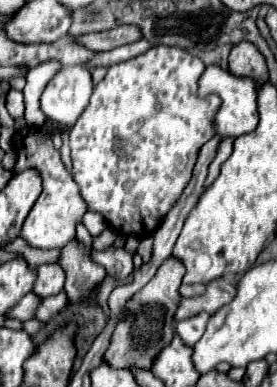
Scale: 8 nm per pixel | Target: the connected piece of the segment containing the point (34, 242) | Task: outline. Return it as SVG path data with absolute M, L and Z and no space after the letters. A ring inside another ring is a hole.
M22 127L16 133L16 149L18 149L18 161L16 171L22 171L26 167L34 167L42 175L42 195L34 203L32 211L28 213L20 237L36 249L60 249L70 241L70 237L76 237L76 223L82 221L82 213L86 213L86 205L78 193L78 185L74 183L72 175L66 171L60 151L54 149L50 139L44 139L36 127Z

